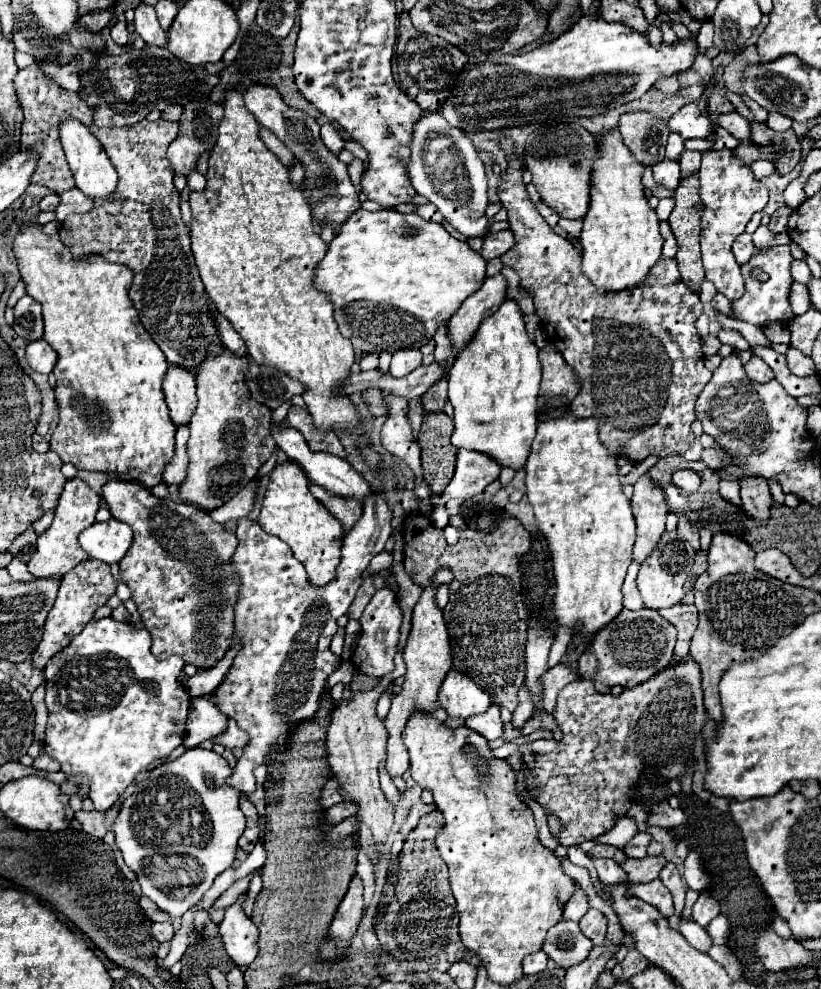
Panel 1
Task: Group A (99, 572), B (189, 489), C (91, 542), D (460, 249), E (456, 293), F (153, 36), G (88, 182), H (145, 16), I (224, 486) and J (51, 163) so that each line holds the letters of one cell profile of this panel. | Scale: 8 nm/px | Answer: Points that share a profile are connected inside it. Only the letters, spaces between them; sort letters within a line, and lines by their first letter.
A
B I
C
D E
F H
G
J

